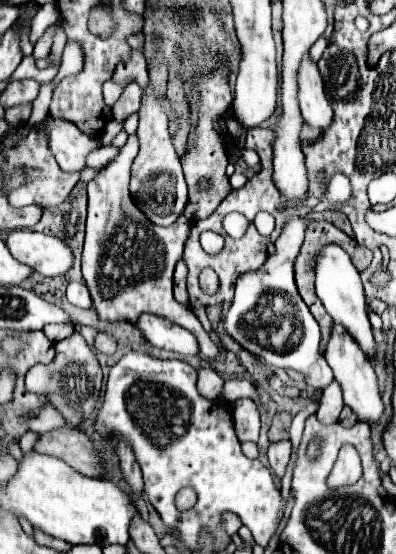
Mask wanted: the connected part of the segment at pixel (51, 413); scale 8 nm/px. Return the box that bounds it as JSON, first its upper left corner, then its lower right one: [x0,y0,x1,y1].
[29,406,69,434]

